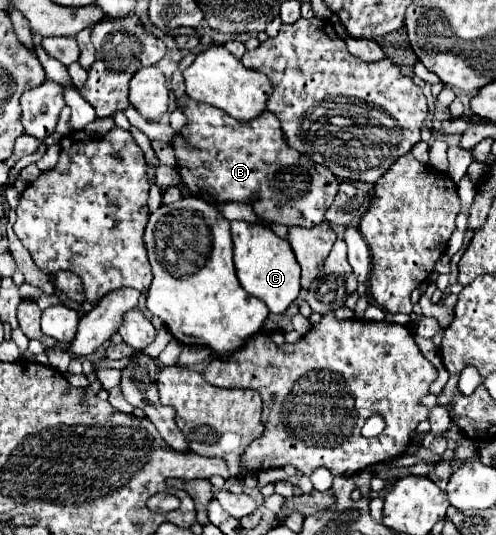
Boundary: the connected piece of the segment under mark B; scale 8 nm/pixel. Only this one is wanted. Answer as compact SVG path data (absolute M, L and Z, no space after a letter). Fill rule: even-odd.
M189 97L177 103L185 105L183 113L189 125L175 133L171 145L175 147L179 173L195 197L213 205L227 201L249 203L265 225L309 229L325 219L339 181L327 167L299 163L297 151L287 145L275 113L263 111L255 119L239 121L213 105L189 101ZM253 195L257 195L255 201L251 201Z

